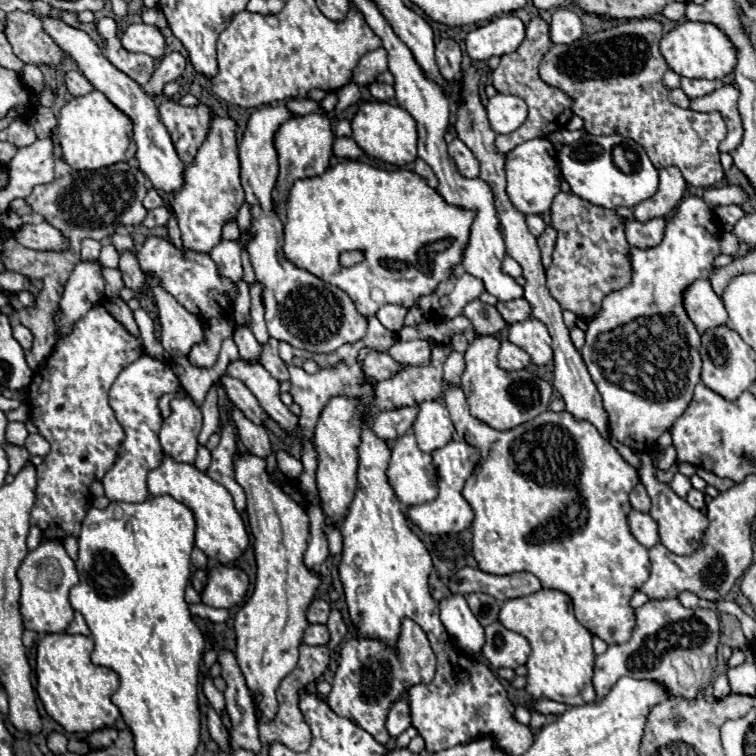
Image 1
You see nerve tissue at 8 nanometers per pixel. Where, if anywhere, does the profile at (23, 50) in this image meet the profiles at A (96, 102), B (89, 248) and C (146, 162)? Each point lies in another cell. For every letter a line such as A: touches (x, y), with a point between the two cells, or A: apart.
A: apart
B: apart
C: touches (49, 36)

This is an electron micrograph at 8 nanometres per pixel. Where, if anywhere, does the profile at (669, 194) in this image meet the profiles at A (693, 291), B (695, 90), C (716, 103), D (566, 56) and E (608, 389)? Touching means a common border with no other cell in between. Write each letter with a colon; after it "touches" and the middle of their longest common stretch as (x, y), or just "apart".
A: apart
B: apart
C: apart
D: touches (679, 171)
E: touches (676, 207)

